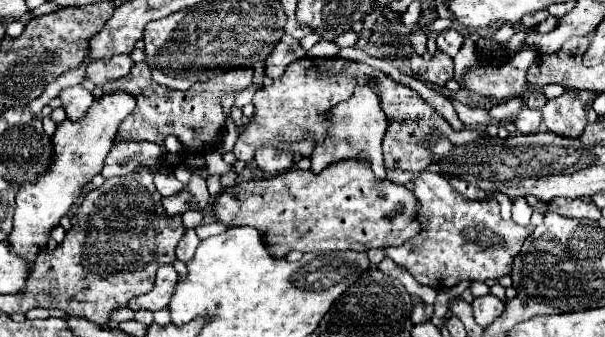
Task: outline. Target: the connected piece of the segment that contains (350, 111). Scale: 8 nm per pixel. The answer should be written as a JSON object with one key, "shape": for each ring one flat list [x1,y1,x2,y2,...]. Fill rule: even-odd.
{"shape":[[357,85,355,91,353,91,353,95,347,101,335,105,333,109,329,109,323,115,323,121,329,123,329,129,327,129,325,139,315,145,313,155,311,155,311,169,315,173,323,171,323,167,327,167,333,161,363,155,371,163,371,167,375,171,375,177,377,179,383,179,385,177,381,141,383,141,383,135,387,131,387,117,383,113,381,105,379,105,379,97,375,95,375,91,371,87]]}

